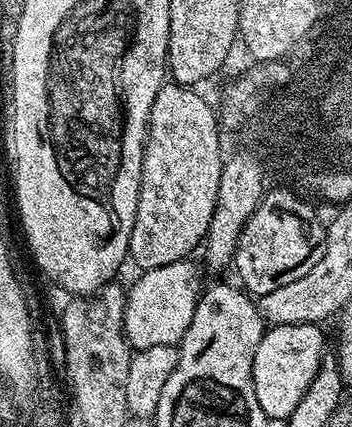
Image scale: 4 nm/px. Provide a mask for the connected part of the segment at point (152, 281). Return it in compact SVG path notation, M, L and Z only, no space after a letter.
M187 259L168 263L168 267L156 267L139 272L134 286L129 286L126 294L126 314L124 331L126 342L131 350L137 351L148 347L178 345L182 336L192 323L192 315L198 306L198 298L204 285L198 282L198 269L193 260Z

